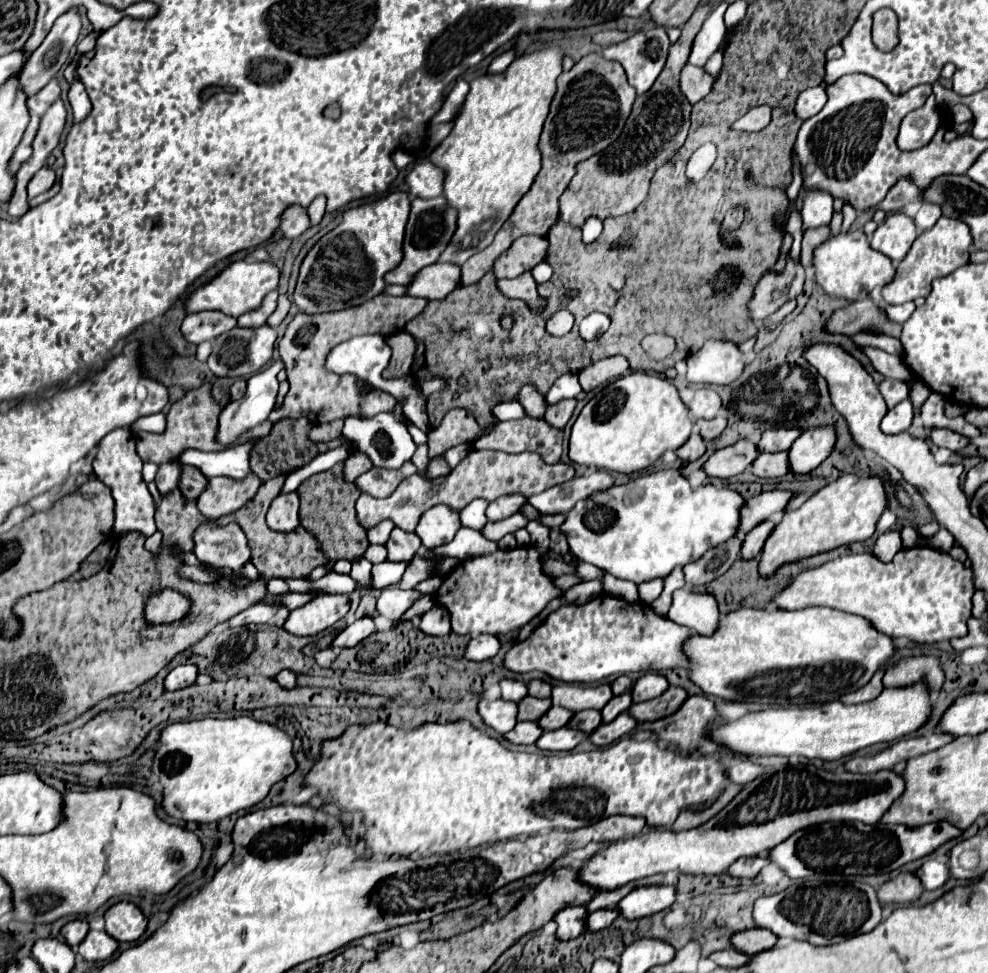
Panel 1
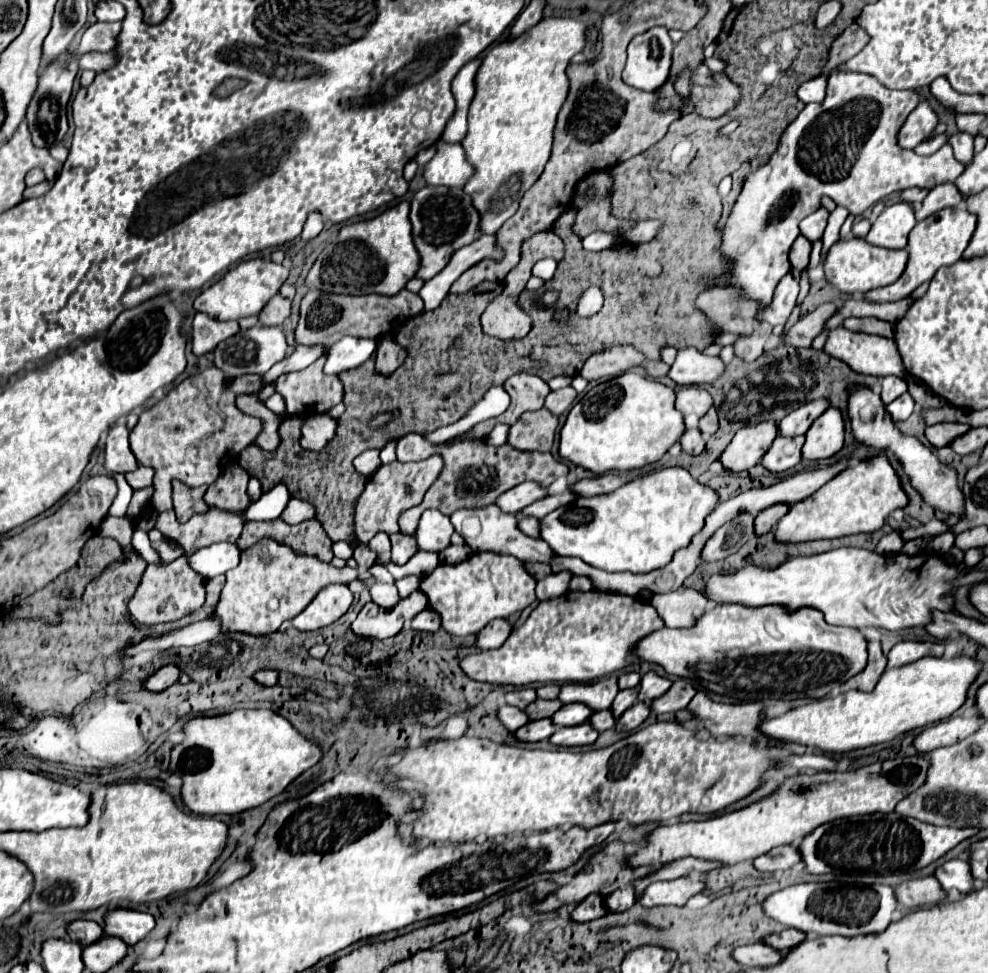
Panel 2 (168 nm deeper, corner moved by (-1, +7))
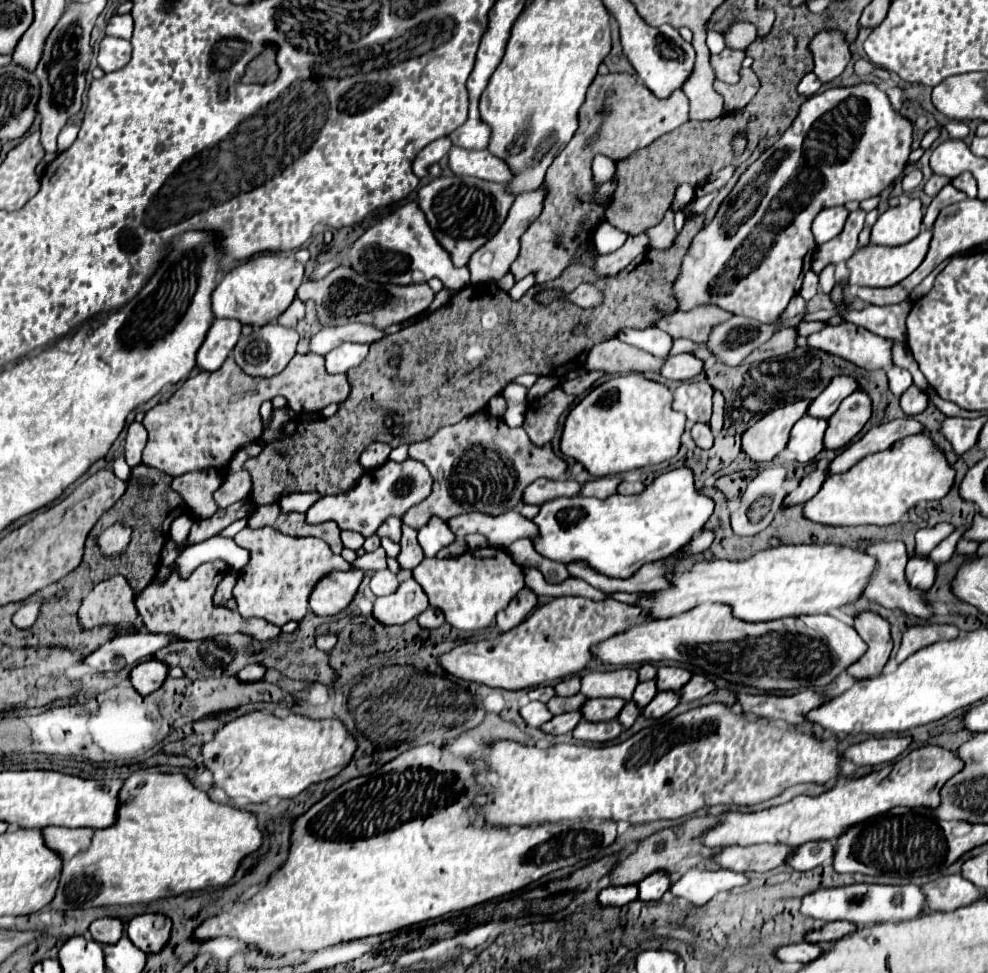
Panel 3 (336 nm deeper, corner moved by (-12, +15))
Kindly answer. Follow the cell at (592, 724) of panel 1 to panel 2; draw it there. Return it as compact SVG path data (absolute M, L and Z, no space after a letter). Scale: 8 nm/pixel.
M602 709L602 711L590 715L590 725L594 725L594 729L598 729L600 733L606 731L606 729L612 729L614 723L616 723L616 721L614 721L614 717L612 717L612 711Z

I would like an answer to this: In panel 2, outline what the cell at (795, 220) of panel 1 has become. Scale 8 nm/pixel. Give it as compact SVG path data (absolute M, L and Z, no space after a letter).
M792 269L780 283L778 289L774 291L772 303L762 309L762 313L756 315L758 323L770 323L770 325L784 325L796 305L798 299L798 281L800 281L800 271Z

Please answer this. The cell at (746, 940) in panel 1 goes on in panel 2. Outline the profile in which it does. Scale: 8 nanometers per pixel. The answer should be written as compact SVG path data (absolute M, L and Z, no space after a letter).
M784 929L780 933L770 933L762 939L762 943L778 949L778 951L784 951L784 949L790 949L794 945L798 945L800 941L804 939L804 933L796 931L796 929Z

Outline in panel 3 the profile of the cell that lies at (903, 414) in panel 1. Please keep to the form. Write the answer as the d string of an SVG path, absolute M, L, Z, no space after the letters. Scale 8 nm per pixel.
M911 385L911 387L901 395L901 409L903 409L905 415L909 415L909 417L919 415L921 411L925 411L927 405L929 405L929 399L927 399L925 391L917 389L917 385Z

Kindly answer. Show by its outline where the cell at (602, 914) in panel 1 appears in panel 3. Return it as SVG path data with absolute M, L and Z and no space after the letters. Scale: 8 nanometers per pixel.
M667 871L653 873L637 885L639 887L639 899L641 901L659 901L663 897L663 893L669 889L669 885L671 885L671 877Z

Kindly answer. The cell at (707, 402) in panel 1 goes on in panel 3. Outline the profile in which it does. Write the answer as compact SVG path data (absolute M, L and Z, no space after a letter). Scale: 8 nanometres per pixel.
M685 381L675 389L673 409L685 413L687 425L709 423L713 387L705 381Z

